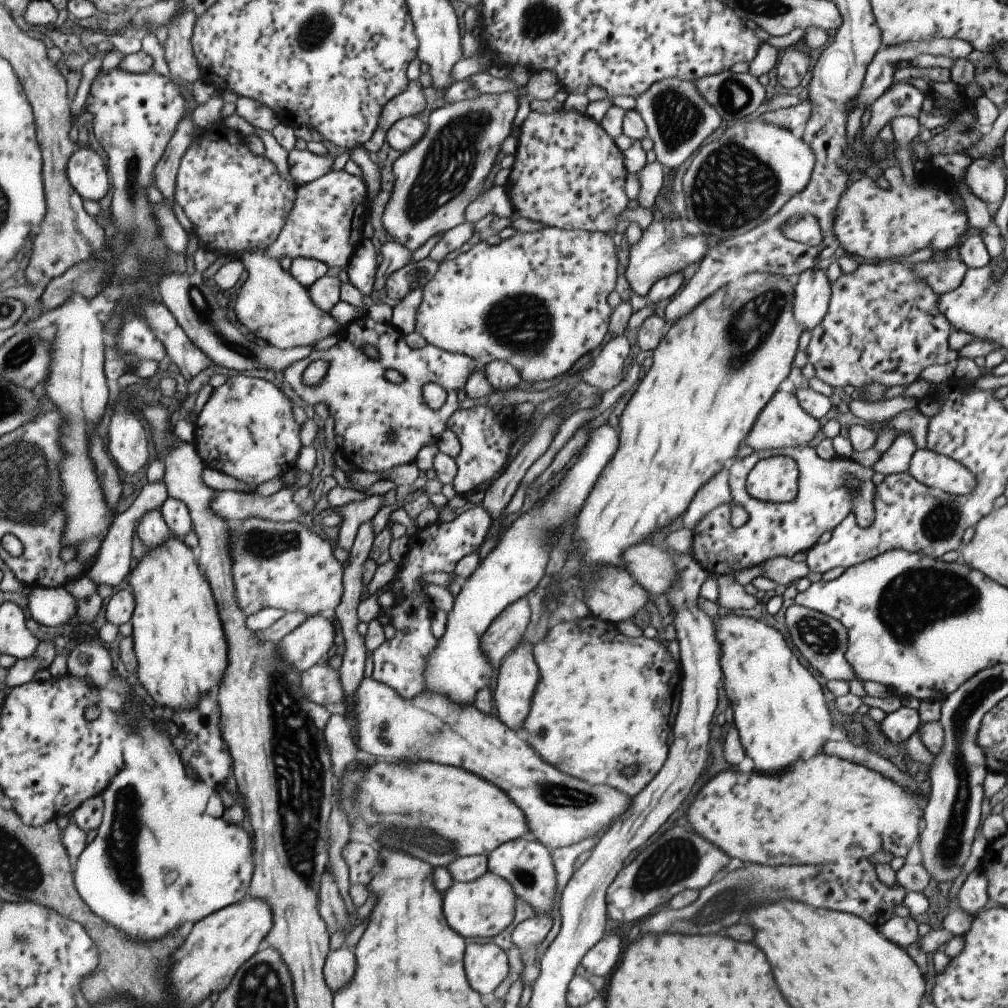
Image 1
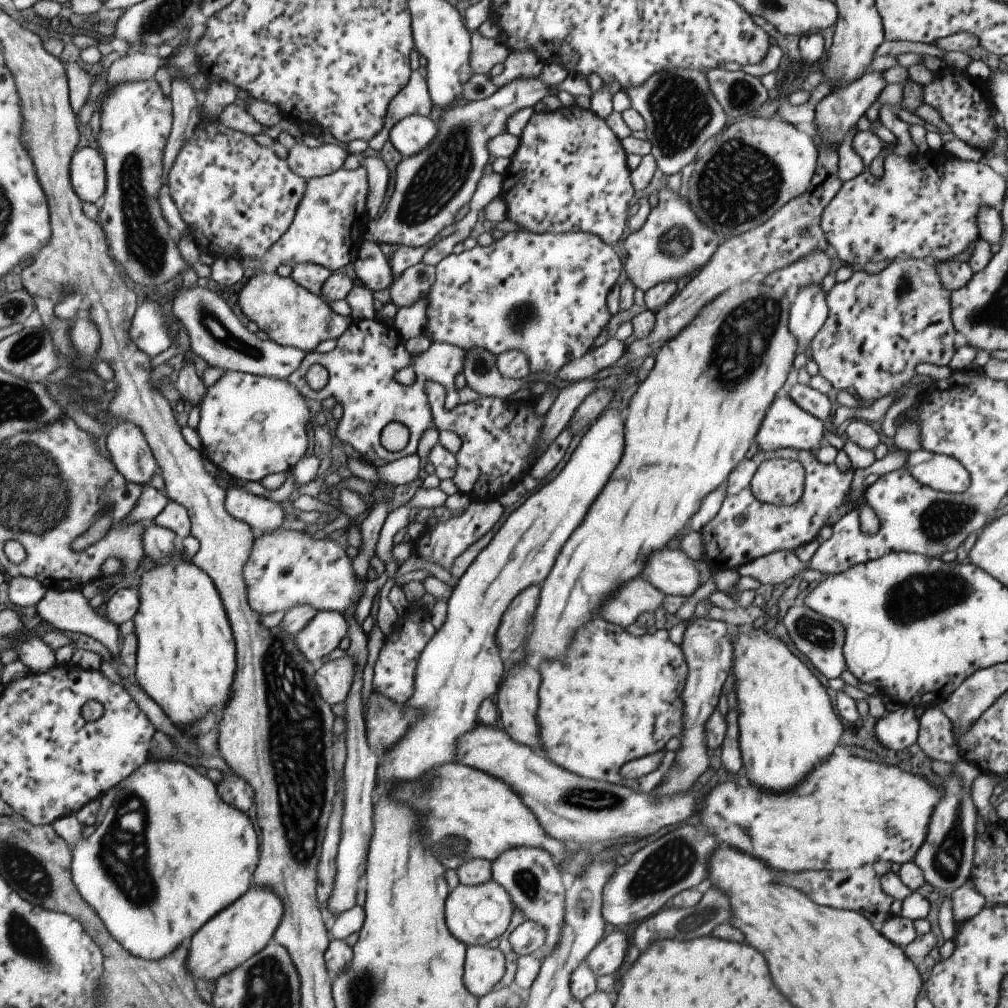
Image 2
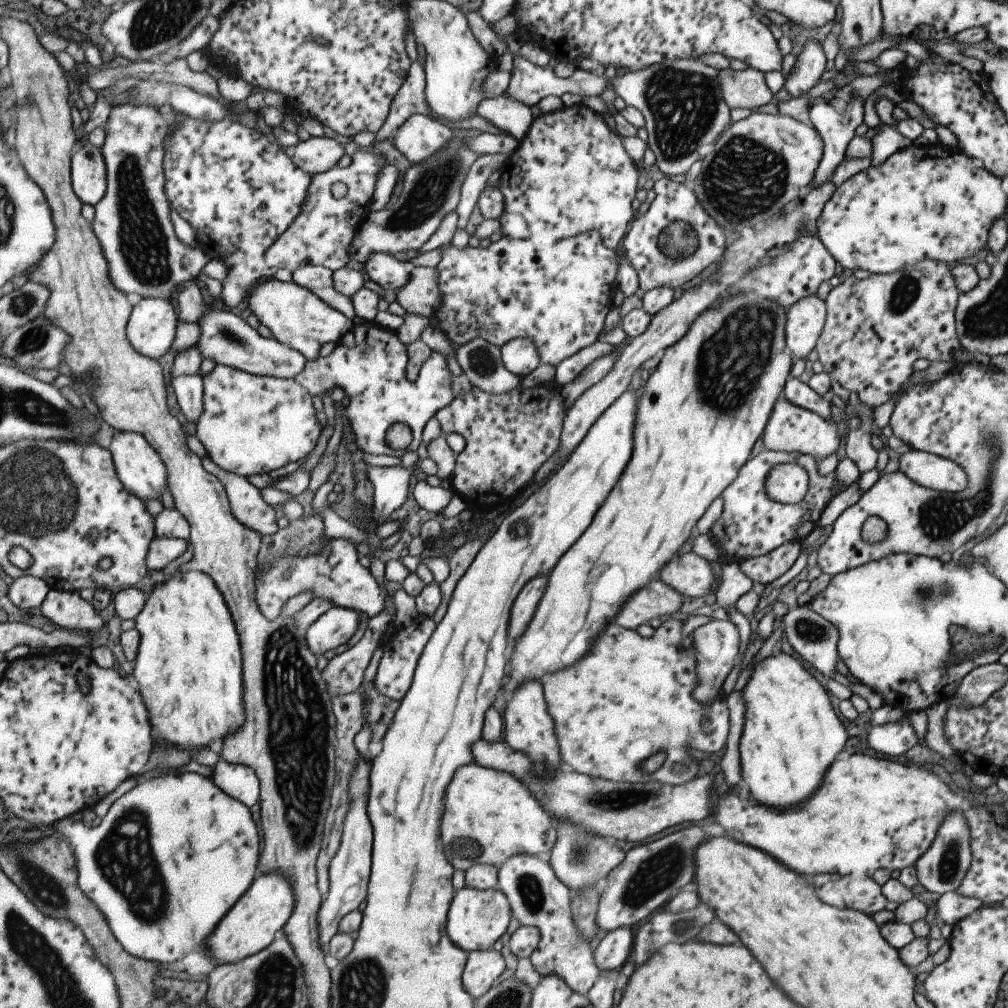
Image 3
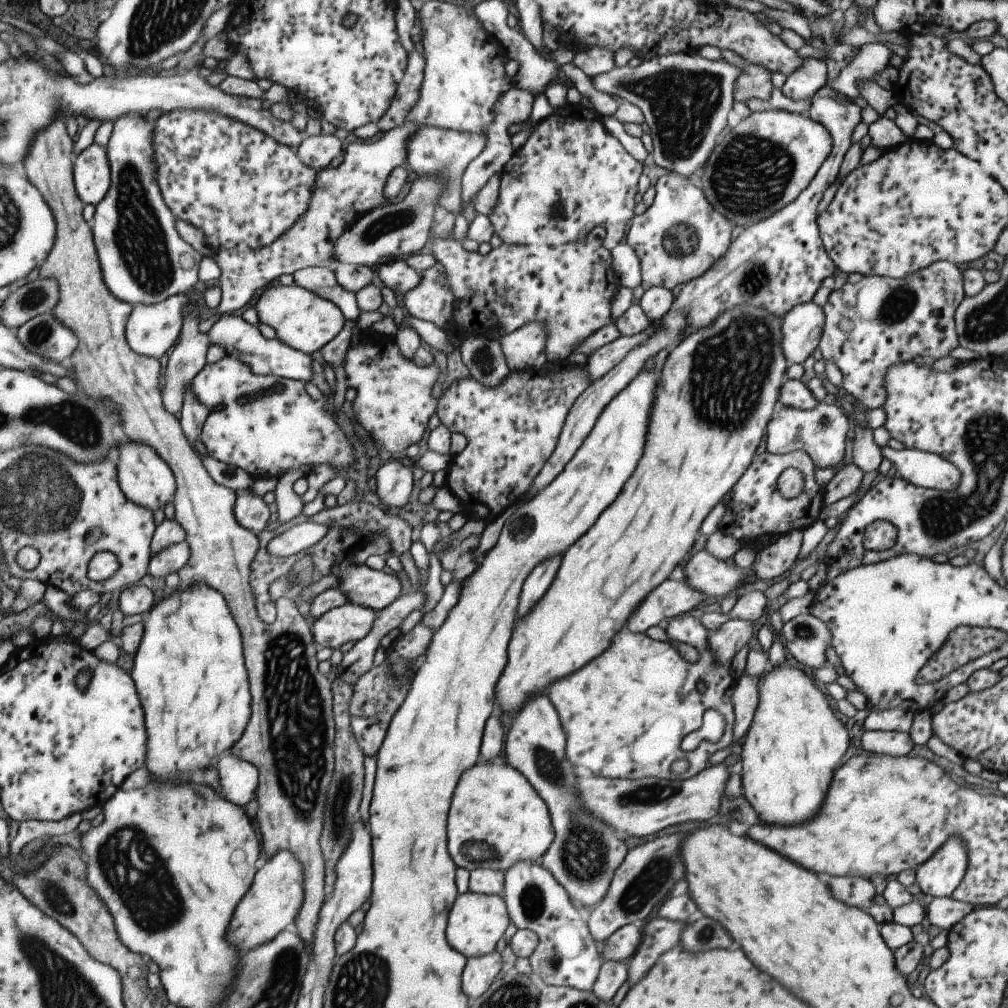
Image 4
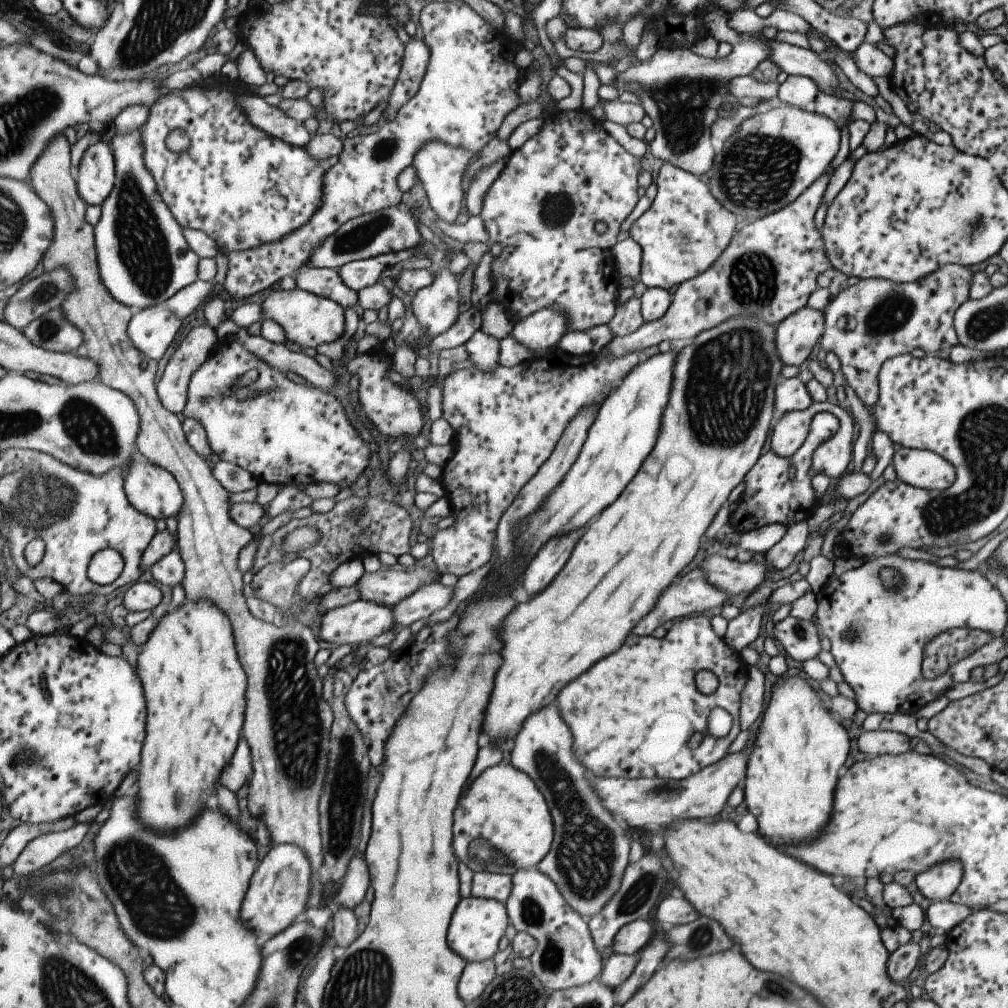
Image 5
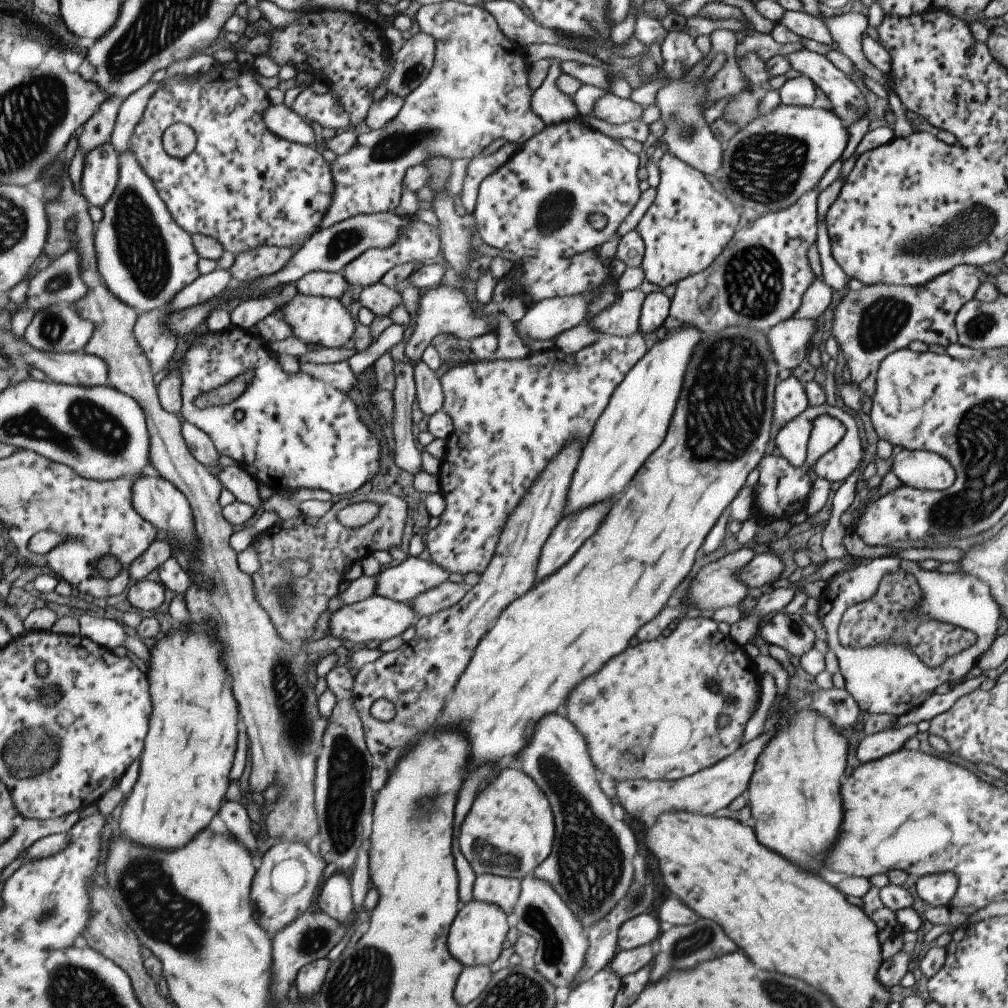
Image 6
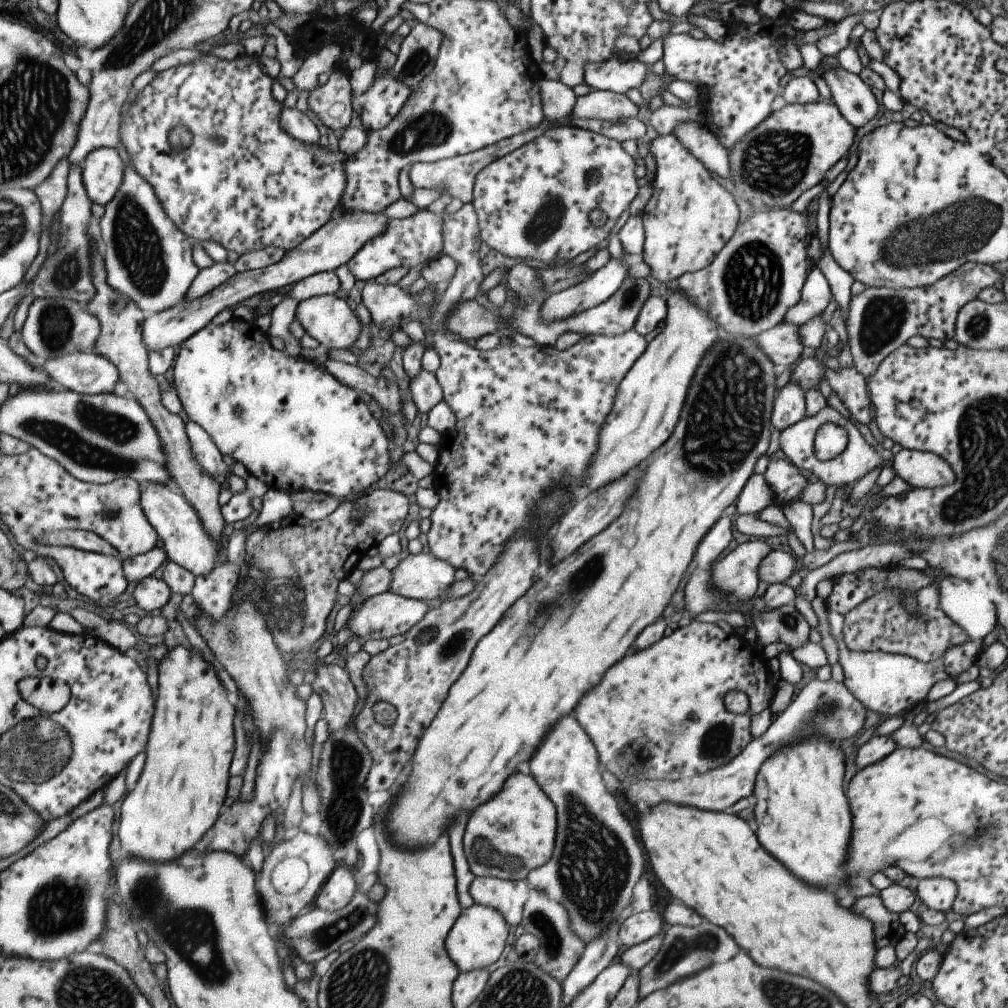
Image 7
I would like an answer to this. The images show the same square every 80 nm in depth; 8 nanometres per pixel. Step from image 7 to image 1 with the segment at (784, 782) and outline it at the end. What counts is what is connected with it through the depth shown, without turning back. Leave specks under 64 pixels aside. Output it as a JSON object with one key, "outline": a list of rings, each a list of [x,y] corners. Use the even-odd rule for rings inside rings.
{"outline":[[[735,613],[713,618],[712,623],[720,646],[718,661],[733,725],[745,756],[755,764],[755,772],[777,774],[803,752],[817,754],[831,728],[823,692],[809,670],[799,664],[779,631],[759,619]]]}

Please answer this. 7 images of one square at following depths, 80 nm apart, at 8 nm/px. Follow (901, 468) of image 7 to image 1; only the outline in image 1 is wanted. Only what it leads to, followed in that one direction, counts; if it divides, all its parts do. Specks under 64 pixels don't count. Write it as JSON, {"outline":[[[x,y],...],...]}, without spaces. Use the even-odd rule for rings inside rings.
{"outline":[[[927,448],[915,449],[908,462],[907,474],[929,490],[953,496],[969,494],[976,487],[976,480],[967,467]]]}

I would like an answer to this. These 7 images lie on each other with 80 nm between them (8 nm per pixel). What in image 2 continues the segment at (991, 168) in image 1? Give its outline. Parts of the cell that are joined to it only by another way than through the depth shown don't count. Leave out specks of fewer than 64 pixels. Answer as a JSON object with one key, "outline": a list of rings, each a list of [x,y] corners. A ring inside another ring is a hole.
{"outline":[[[928,148],[927,152],[917,152],[910,159],[904,159],[898,157],[892,152],[888,153],[883,158],[883,176],[882,178],[874,178],[867,171],[859,173],[851,180],[842,182],[841,188],[835,193],[835,196],[829,201],[829,204],[823,209],[822,218],[820,220],[820,227],[822,228],[824,237],[827,239],[828,245],[831,246],[831,250],[837,254],[840,262],[849,266],[859,264],[863,266],[866,262],[879,262],[879,260],[887,260],[892,263],[895,259],[924,259],[930,262],[941,262],[957,256],[960,252],[963,252],[965,248],[970,249],[973,242],[979,238],[978,228],[974,221],[974,216],[980,206],[995,206],[998,202],[1003,200],[1006,191],[1006,179],[1003,178],[999,172],[993,171],[985,162],[974,161],[962,161],[950,154],[946,153],[943,149],[939,148],[932,150]]]}

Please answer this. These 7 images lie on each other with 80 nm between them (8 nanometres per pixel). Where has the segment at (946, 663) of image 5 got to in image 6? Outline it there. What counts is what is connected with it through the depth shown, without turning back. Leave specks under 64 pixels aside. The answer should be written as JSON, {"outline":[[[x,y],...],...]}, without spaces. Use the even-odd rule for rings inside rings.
{"outline":[[[899,569],[883,574],[877,580],[876,590],[869,600],[850,606],[843,612],[837,627],[839,644],[847,648],[861,648],[899,641],[909,645],[925,666],[935,668],[976,642],[977,636],[970,630],[917,616],[914,608],[920,603],[921,597],[915,578],[908,572]]]}

